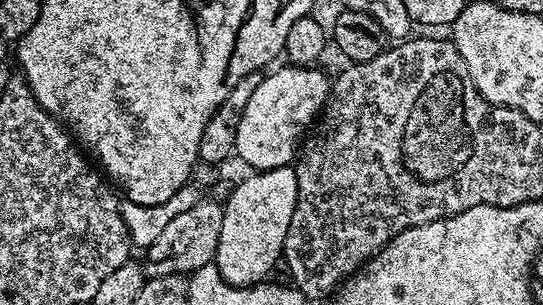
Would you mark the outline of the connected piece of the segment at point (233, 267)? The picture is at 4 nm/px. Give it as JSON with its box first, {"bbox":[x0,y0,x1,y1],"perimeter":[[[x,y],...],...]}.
{"bbox":[215,165,298,287],"perimeter":[[[289,165],[275,167],[269,171],[248,173],[244,180],[237,182],[232,192],[223,200],[222,233],[218,233],[218,249],[216,250],[215,265],[218,273],[230,285],[235,287],[254,287],[265,282],[268,275],[281,262],[286,241],[286,229],[290,229],[290,217],[294,217],[294,205],[298,197],[298,181],[296,168]]]}

